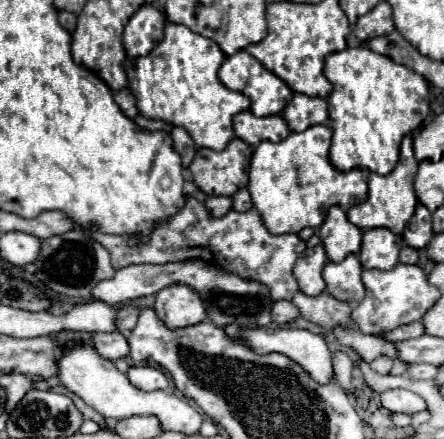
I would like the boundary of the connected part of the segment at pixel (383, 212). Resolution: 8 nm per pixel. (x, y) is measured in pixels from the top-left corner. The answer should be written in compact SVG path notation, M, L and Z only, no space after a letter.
M406 136L402 140L402 146L400 146L400 160L398 160L396 168L386 176L380 176L380 174L374 174L374 172L370 174L370 178L368 178L368 198L366 198L366 202L352 206L348 210L348 220L354 226L358 226L360 230L388 228L394 234L402 234L402 230L406 228L406 224L412 218L416 204L418 204L416 192L414 192L416 170L418 170L418 162L416 162L414 152L412 152L412 138Z

